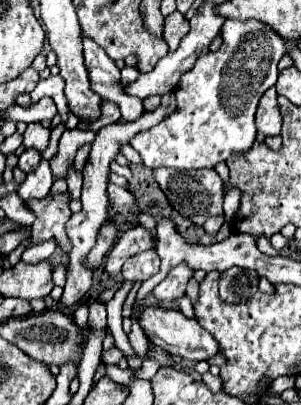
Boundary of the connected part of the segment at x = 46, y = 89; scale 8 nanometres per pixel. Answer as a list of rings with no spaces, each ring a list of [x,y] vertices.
[[[48,76],[46,80],[40,80],[38,86],[30,93],[32,103],[38,102],[44,96],[50,96],[60,112],[61,122],[67,122],[68,106],[64,100],[64,80],[62,76]]]

